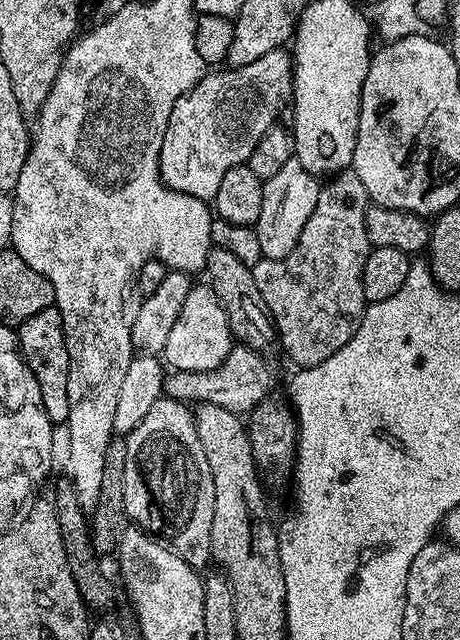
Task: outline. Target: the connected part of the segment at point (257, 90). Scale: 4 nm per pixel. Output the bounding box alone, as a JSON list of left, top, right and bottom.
[159,49,295,201]

